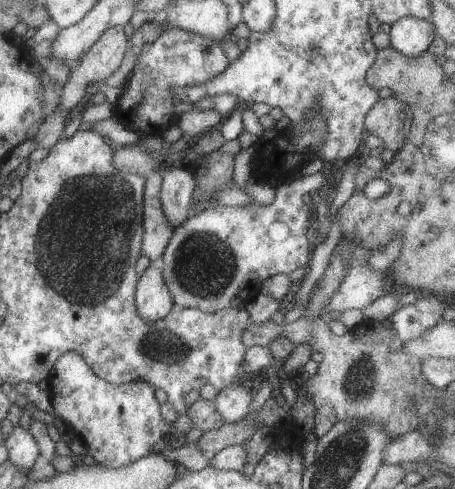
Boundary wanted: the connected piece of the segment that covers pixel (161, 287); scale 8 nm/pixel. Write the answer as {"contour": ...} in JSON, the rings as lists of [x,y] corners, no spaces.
{"contour":[[[149,267],[138,278],[135,305],[140,318],[150,320],[150,322],[158,322],[170,314],[175,304],[161,270]]]}

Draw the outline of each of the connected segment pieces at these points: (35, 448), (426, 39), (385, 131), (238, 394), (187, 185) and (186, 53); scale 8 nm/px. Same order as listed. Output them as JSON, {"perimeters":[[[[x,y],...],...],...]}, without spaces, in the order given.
{"perimeters":[[[[24,426],[15,427],[14,432],[6,441],[9,450],[9,461],[30,472],[40,458],[41,445],[31,429]]],[[[408,16],[394,22],[391,27],[391,47],[410,58],[427,52],[437,37],[434,26],[426,19]]],[[[395,97],[380,99],[366,114],[365,129],[380,139],[384,148],[399,152],[412,129],[412,108]]],[[[242,384],[224,388],[216,396],[214,402],[216,410],[224,418],[224,422],[234,424],[247,416],[254,398],[255,394],[250,385]]],[[[170,168],[164,172],[160,201],[166,219],[178,227],[189,218],[188,206],[192,204],[196,190],[193,172],[182,168]]],[[[166,27],[157,40],[147,42],[140,48],[136,64],[122,88],[120,97],[112,106],[112,117],[140,136],[161,137],[180,120],[181,112],[176,111],[176,104],[179,104],[180,100],[174,96],[172,90],[176,86],[182,88],[204,84],[222,74],[228,64],[226,54],[218,41],[180,28]]]]}

